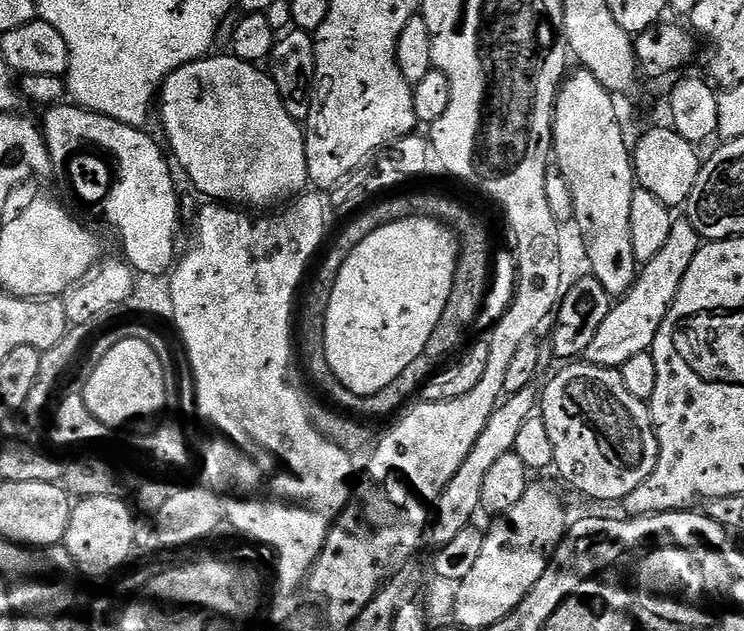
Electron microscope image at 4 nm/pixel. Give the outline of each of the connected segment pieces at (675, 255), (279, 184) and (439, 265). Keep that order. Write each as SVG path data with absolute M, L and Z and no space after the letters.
M676 218L672 221L670 239L648 264L639 269L636 283L623 298L613 303L610 314L606 314L606 322L602 322L598 335L586 346L583 359L594 366L620 369L634 354L649 351L670 310L676 300L678 290L682 286L682 278L686 278L686 270L690 270L690 262L694 262L694 254L702 247L702 238L694 230L687 218Z
M209 54L203 60L174 70L159 89L160 120L164 123L170 152L172 147L171 155L174 160L176 155L181 170L192 179L193 186L212 202L268 210L271 204L283 205L299 197L310 184L304 149L305 129L286 114L278 86L265 69L263 72L263 67L248 64L231 54L216 55Z
M407 216L389 224L381 224L378 230L374 230L374 234L370 234L365 240L358 242L358 246L354 246L350 258L346 258L337 276L333 293L330 294L328 312L324 316L323 338L327 360L326 368L329 373L333 372L336 375L335 383L339 387L344 388L347 393L358 396L376 395L378 391L390 386L394 378L398 378L398 374L402 374L402 370L406 370L406 366L410 366L410 362L414 362L414 358L422 354L426 342L430 342L430 334L434 334L434 326L438 326L438 318L442 318L442 310L446 310L446 302L450 298L450 290L454 283L456 261L459 258L460 245L456 233L447 224L433 220L431 216Z

